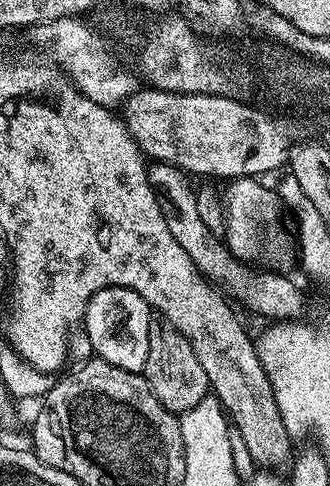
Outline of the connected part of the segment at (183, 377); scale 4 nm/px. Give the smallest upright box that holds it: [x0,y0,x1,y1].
[142,320,210,416]

